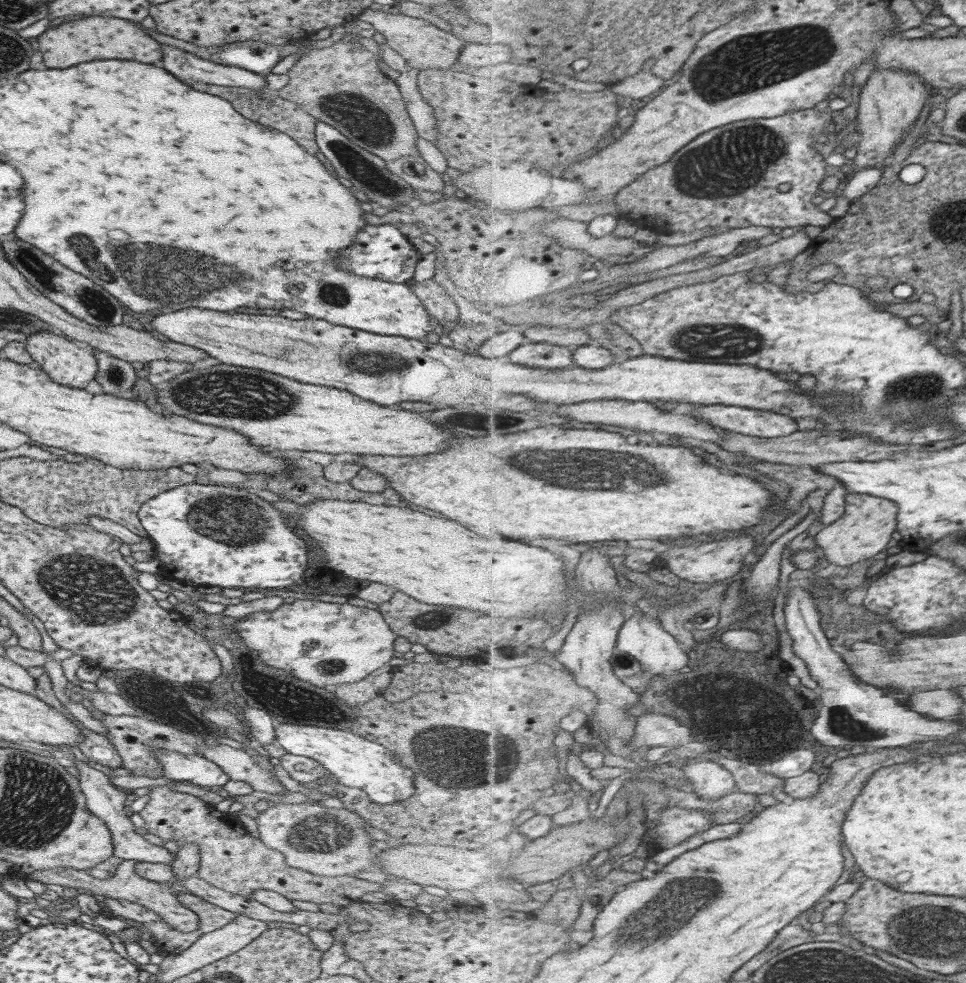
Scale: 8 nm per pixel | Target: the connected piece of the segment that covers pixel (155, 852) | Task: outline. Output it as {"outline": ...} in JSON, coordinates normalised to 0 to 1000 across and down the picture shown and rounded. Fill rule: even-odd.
{"outline":[[[53,760],[57,765],[60,762],[62,768],[73,771],[77,777],[79,777],[82,784],[81,797],[83,798],[83,805],[86,807],[88,822],[100,833],[107,835],[108,840],[113,844],[115,848],[116,869],[118,871],[127,874],[127,876],[136,875],[138,877],[152,877],[154,879],[179,881],[181,870],[177,870],[177,868],[173,867],[169,862],[150,856],[148,850],[140,848],[140,842],[136,838],[136,835],[134,835],[133,827],[128,822],[128,816],[131,814],[131,808],[129,808],[128,804],[116,799],[113,796],[112,789],[105,784],[100,784],[92,780],[90,776],[78,772],[67,761]]]}

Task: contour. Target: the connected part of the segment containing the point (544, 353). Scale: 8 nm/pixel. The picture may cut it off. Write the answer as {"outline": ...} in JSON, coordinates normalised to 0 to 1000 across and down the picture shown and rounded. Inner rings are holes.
{"outline":[[[569,349],[543,350],[535,354],[528,362],[530,369],[570,375],[571,377],[587,376],[595,371],[594,354],[579,353]]]}

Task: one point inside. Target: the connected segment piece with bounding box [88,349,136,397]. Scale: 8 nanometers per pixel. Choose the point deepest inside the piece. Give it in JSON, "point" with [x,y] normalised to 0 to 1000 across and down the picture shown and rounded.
{"point":[119,383]}

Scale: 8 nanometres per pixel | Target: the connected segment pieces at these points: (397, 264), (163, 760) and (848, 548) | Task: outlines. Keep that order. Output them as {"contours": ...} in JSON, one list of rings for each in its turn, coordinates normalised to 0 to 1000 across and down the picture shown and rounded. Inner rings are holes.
{"contours":[[[[380,227],[378,232],[374,232],[367,238],[363,252],[357,252],[351,258],[349,271],[359,273],[359,277],[370,281],[417,289],[425,285],[430,269],[436,264],[436,261],[437,258],[423,247],[419,234],[413,234],[405,228],[382,229]]],[[[155,761],[168,779],[168,789],[182,796],[199,797],[206,801],[230,800],[236,789],[228,779],[206,767],[185,767],[178,763]]],[[[879,501],[876,505],[875,523],[855,535],[845,545],[845,551],[862,575],[881,576],[885,572],[904,568],[910,562],[916,561],[920,549],[924,547],[924,539],[929,539],[929,521],[931,517],[922,509]]]]}

